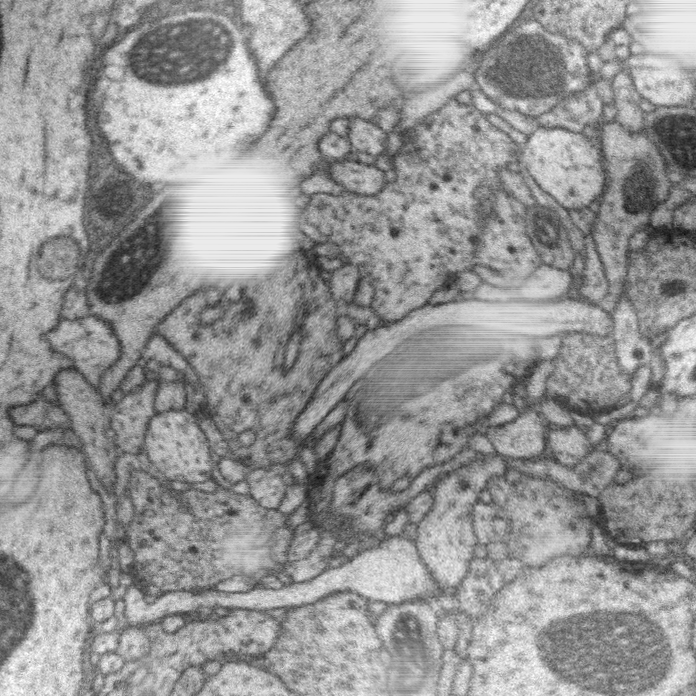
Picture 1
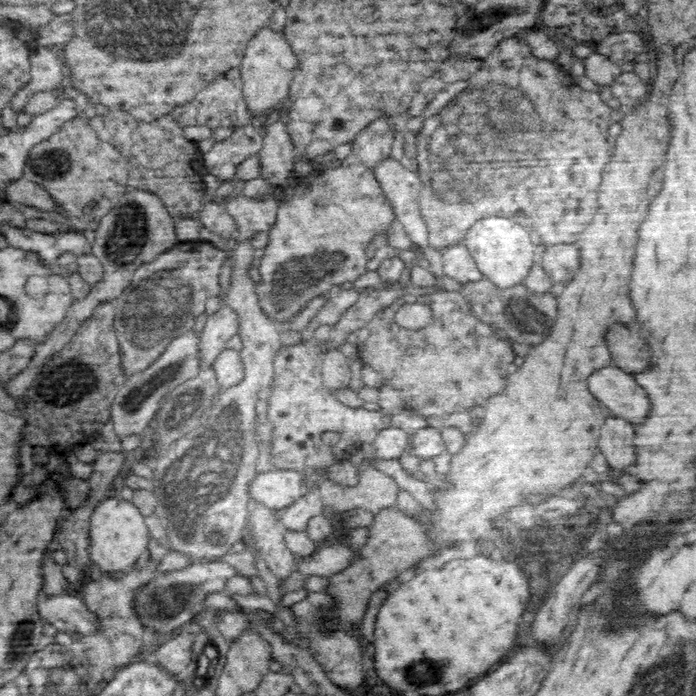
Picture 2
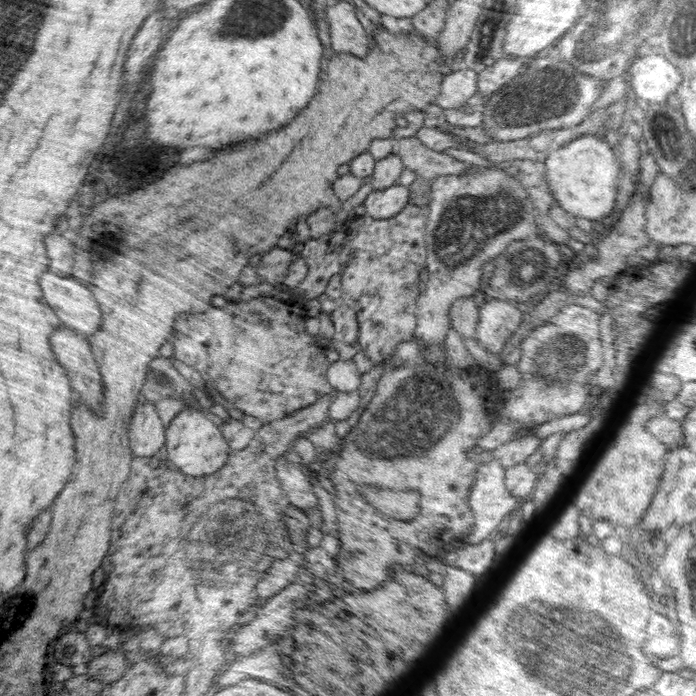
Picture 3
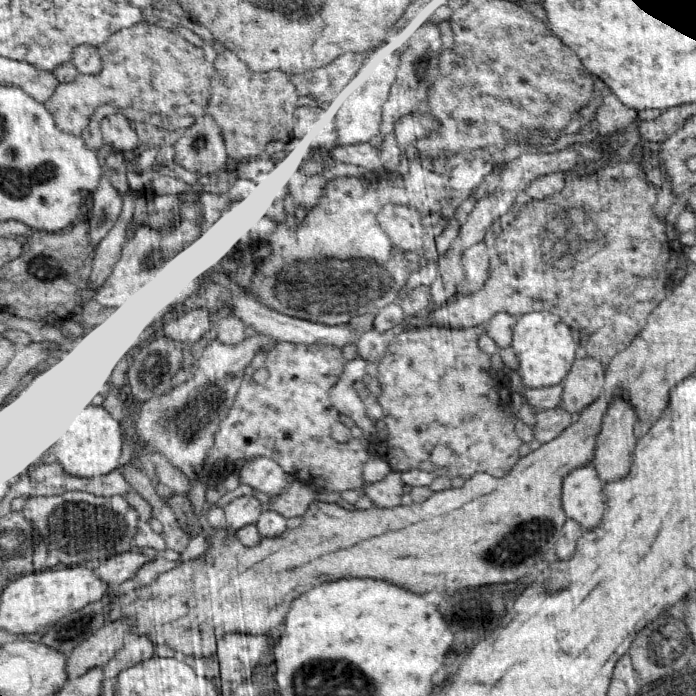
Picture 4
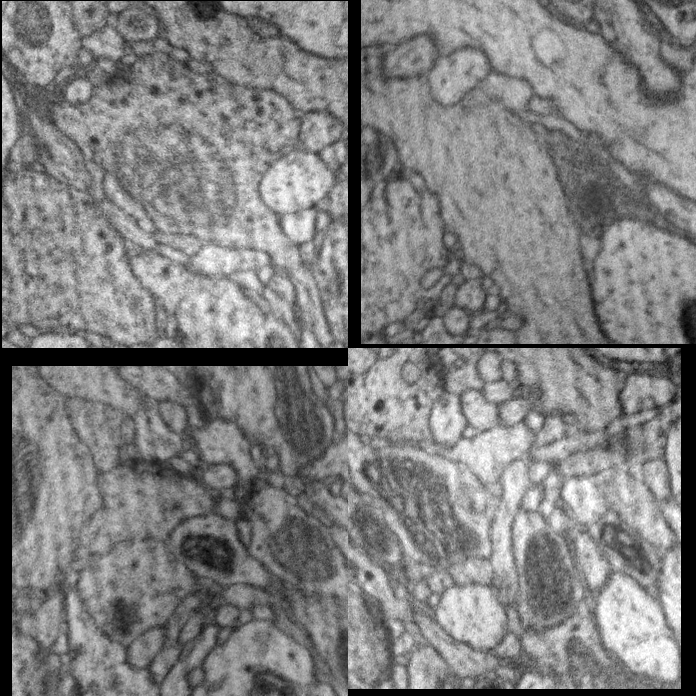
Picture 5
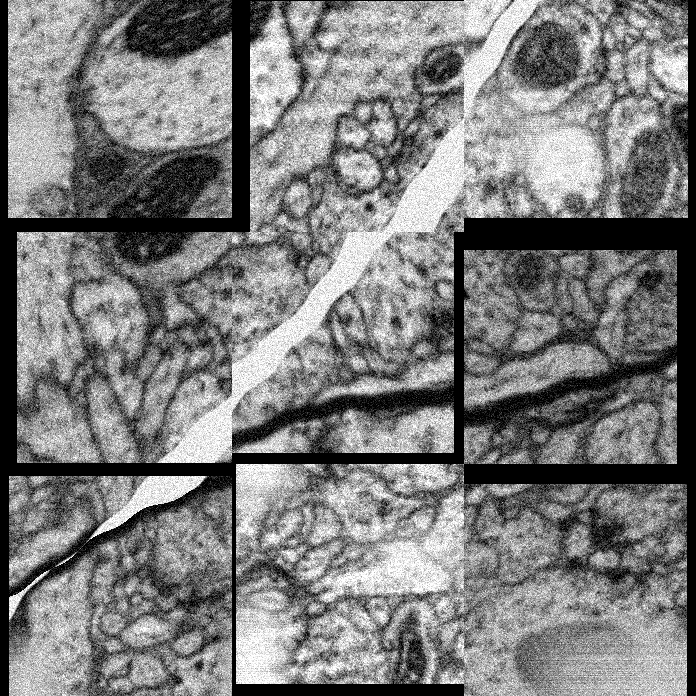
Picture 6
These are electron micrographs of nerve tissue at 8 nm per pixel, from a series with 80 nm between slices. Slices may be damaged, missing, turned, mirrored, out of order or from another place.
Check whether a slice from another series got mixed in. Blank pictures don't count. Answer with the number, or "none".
none

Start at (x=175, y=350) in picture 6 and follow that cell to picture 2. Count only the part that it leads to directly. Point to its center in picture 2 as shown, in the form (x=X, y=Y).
(x=560, y=263)

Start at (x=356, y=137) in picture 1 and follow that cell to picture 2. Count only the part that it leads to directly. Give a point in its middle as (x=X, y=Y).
(x=295, y=518)

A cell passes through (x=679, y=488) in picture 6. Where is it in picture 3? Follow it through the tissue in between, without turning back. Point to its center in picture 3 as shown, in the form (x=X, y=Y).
(x=610, y=461)

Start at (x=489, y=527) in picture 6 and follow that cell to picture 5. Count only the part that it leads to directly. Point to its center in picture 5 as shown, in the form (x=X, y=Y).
(x=143, y=501)

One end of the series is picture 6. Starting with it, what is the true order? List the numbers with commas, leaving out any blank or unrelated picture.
6, 1, 4, 3, 5, 2

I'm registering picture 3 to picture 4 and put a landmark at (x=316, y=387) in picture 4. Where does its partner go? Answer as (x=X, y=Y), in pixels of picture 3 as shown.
(x=364, y=307)

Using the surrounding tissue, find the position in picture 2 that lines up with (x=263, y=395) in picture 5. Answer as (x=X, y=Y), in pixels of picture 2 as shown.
(x=306, y=244)

